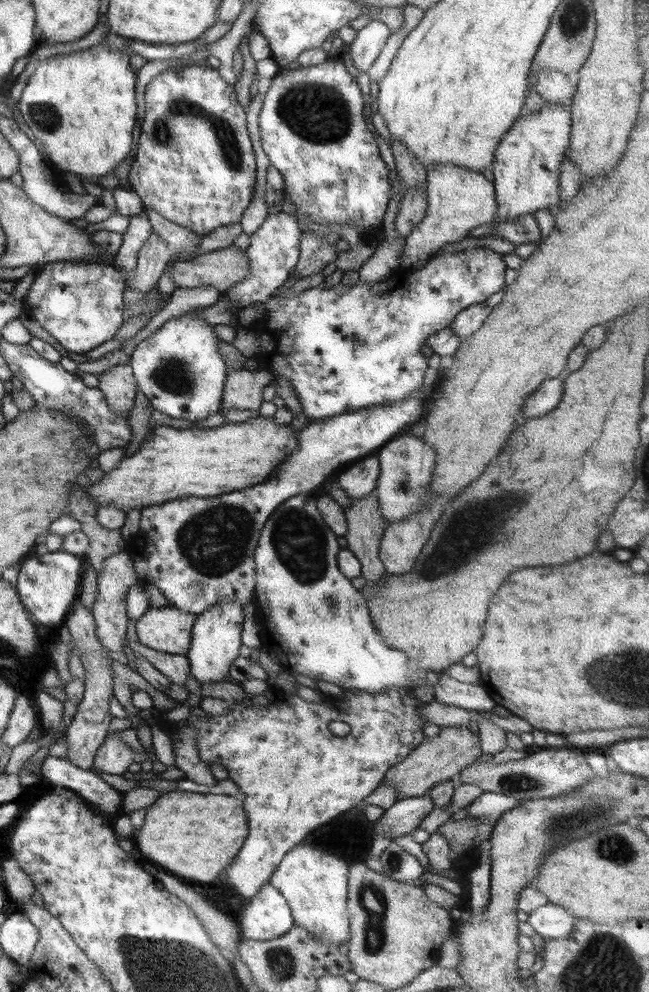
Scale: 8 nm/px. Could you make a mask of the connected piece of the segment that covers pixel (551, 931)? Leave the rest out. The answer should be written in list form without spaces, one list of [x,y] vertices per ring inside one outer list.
[[[546,904],[528,915],[528,924],[544,939],[559,939],[570,936],[576,916],[560,906]]]

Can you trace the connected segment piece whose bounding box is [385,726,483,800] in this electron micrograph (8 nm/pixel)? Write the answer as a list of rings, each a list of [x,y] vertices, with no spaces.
[[[440,726],[438,736],[425,737],[409,756],[390,768],[385,784],[395,791],[397,800],[422,797],[438,784],[452,781],[464,768],[476,763],[482,754],[479,735],[473,733],[470,726]]]

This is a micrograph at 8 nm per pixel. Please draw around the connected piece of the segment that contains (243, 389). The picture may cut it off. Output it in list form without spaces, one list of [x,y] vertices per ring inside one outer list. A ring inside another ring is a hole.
[[[248,369],[229,370],[226,373],[226,384],[221,397],[221,410],[255,410],[259,411],[262,402],[262,392],[270,381],[275,380],[273,374],[265,369],[249,371]]]

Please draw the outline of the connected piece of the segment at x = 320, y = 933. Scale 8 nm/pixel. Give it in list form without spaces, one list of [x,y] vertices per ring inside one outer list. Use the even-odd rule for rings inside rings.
[[[304,842],[286,852],[269,884],[275,887],[291,908],[295,924],[306,928],[322,945],[340,946],[350,940],[348,906],[348,866],[330,850],[320,850]]]

